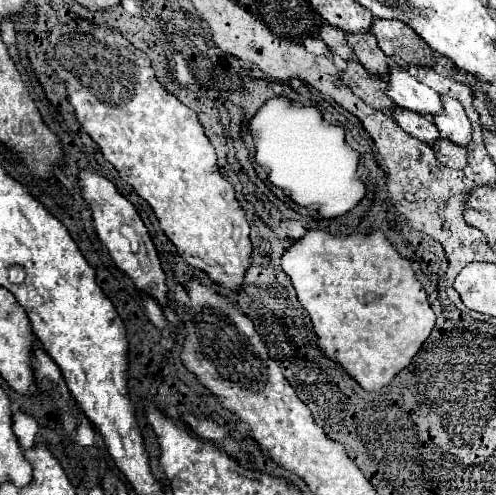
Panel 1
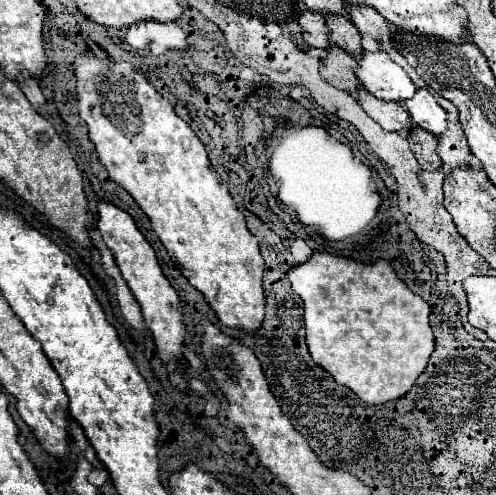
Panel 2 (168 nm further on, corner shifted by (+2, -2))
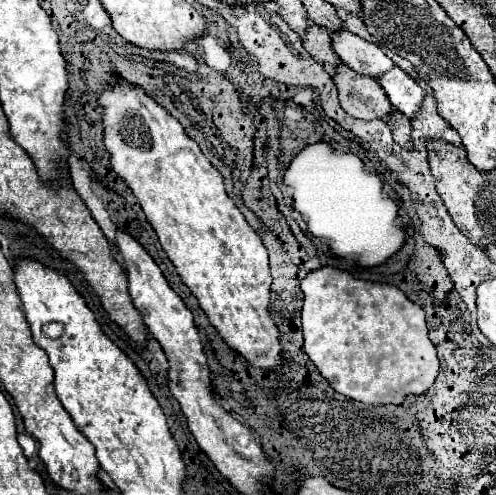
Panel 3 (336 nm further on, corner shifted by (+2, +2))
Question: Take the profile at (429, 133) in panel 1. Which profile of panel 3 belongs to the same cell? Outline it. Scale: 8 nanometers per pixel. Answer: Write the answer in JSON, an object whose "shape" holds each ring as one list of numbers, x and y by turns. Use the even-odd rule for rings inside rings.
{"shape":[[338,64,332,80,338,88,340,106,346,110,346,114,362,120,386,120,386,116,392,112,388,96,370,76,360,76,346,64]]}

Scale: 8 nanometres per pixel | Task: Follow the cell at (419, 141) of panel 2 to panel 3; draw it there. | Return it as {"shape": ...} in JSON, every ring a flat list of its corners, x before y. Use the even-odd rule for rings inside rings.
{"shape":[[390,112,386,118,386,124,392,130,392,138,396,144,400,144,402,148,412,148,412,138,410,138,412,126,402,112,394,112,394,114]]}

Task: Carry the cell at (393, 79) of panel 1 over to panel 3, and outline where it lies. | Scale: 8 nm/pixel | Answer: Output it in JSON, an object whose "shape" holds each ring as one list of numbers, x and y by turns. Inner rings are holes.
{"shape":[[346,28,332,32,330,38,332,38,332,48,336,56,360,74,378,78,380,74,394,68,394,62,380,50,380,46,352,34]]}

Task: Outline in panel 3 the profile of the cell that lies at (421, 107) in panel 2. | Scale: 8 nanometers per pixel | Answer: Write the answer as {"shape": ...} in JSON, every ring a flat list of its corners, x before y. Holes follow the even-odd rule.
{"shape":[[398,66,384,72,384,76,378,76,378,82,384,88,390,104,404,116,414,118,414,114,420,110,424,90]]}

